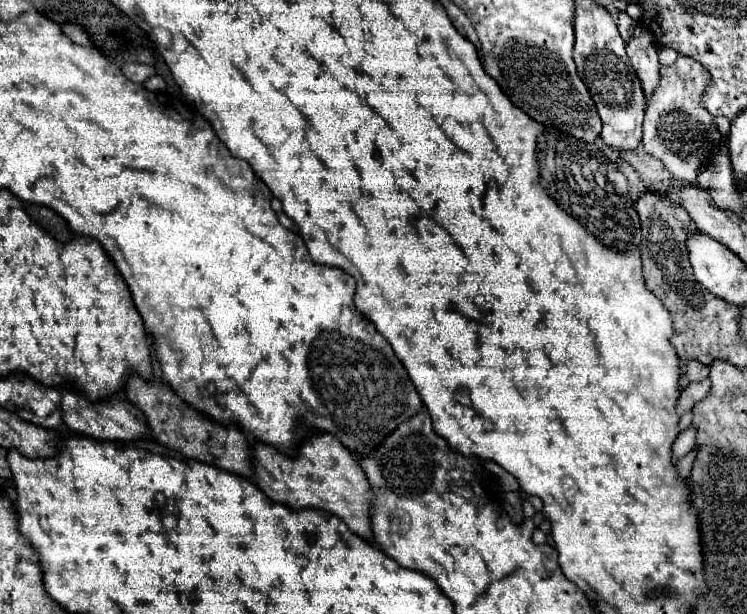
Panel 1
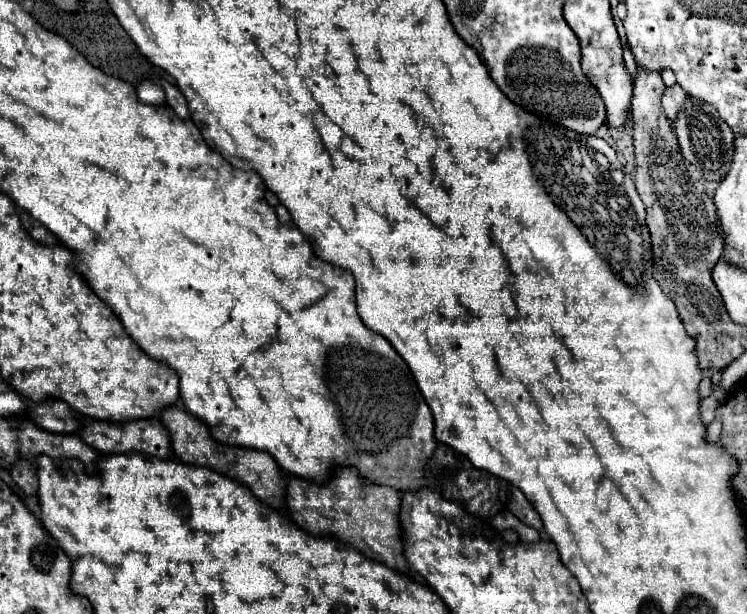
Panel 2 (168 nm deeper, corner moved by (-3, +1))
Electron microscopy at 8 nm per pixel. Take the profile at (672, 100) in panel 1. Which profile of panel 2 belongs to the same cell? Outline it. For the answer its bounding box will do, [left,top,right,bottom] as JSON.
[662,84,688,122]

